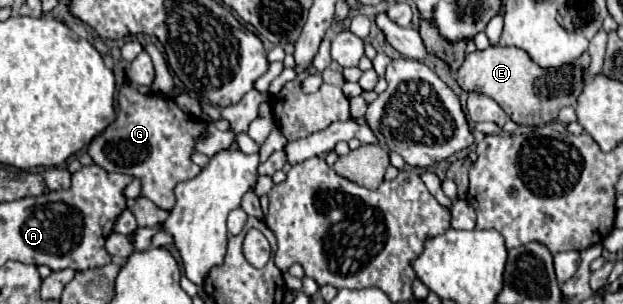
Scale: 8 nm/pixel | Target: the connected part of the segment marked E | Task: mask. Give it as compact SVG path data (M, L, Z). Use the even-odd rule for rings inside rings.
M488 46L486 50L476 50L464 58L456 72L456 80L466 92L482 92L496 100L516 124L538 126L554 122L564 106L572 106L578 100L584 88L584 72L588 70L588 64L590 54L584 52L572 64L540 68L522 48Z

